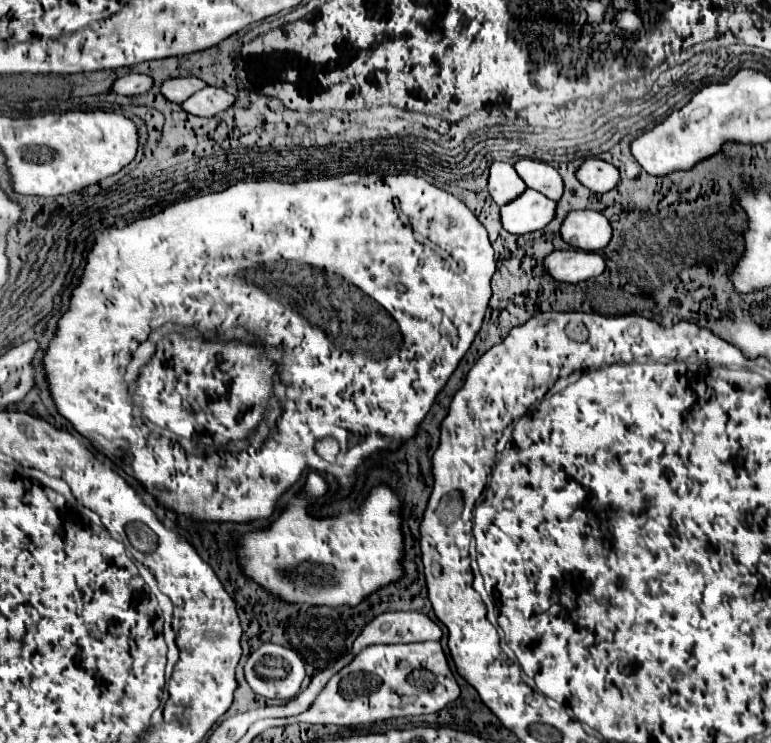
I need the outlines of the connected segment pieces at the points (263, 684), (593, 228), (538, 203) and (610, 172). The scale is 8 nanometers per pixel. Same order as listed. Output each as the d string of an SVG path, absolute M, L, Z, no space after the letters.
M262 644L250 654L244 666L244 674L246 682L256 694L264 698L288 700L300 692L304 680L304 662L290 648L278 644Z
M574 210L566 214L560 226L560 236L574 248L598 252L610 242L612 228L610 222L596 210Z
M528 188L524 194L514 198L514 202L500 206L500 222L506 232L522 236L542 230L554 218L554 212L554 200Z
M588 158L576 170L576 178L588 190L602 194L602 192L612 190L618 184L620 174L610 162L604 162L604 160L598 160L598 158Z

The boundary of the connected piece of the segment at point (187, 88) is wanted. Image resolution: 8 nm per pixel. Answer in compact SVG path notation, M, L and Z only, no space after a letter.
M172 78L172 80L164 80L160 86L160 92L166 100L170 102L184 102L186 98L190 98L194 92L202 90L206 84L198 78Z

